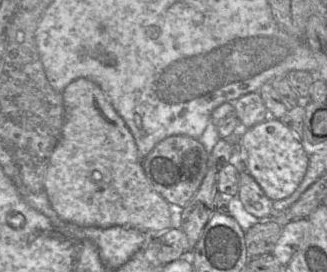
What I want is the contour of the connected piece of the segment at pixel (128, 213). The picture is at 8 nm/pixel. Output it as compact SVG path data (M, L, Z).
M78 78L69 83L61 94L64 124L44 178L44 193L57 215L63 221L83 227L123 226L143 233L164 233L171 229L171 206L149 182L132 133L101 88L89 79Z

